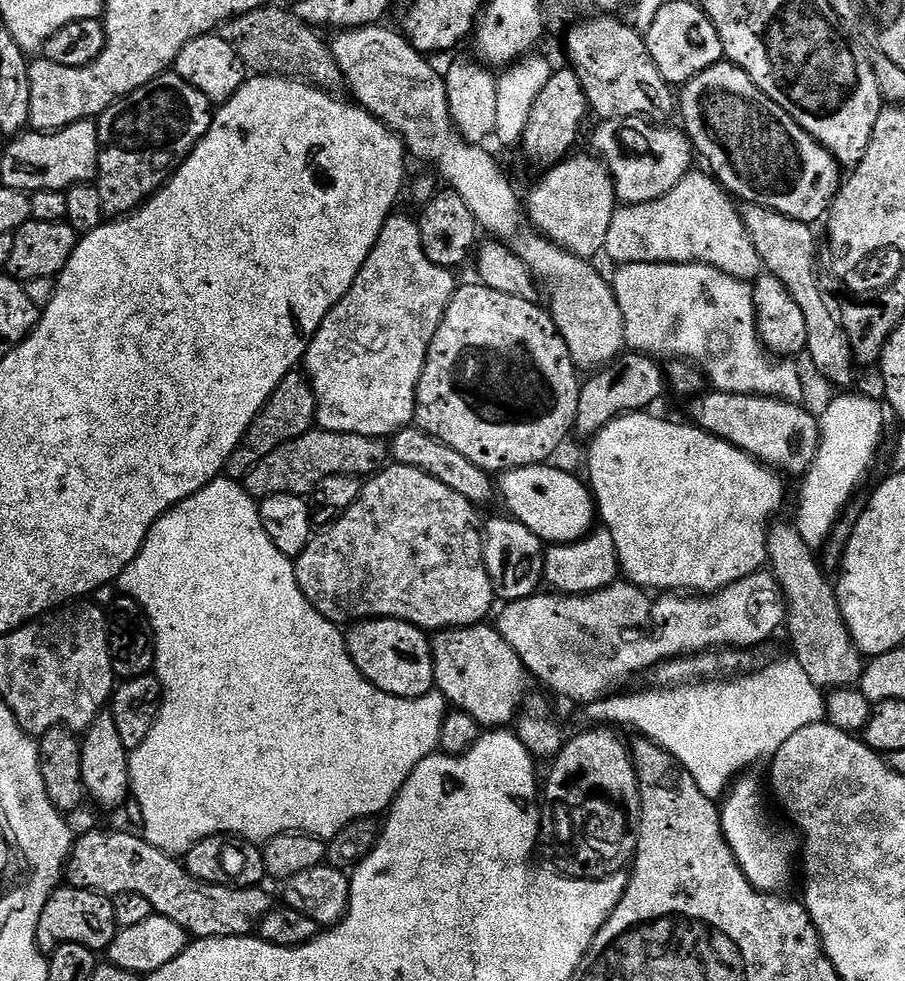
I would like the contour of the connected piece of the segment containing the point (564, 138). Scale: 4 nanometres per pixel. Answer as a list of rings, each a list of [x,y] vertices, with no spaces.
[[[557,67],[553,71],[542,94],[535,99],[522,141],[525,154],[532,160],[541,160],[544,166],[565,159],[575,149],[572,147],[576,144],[576,135],[579,134],[584,119],[589,119],[590,116],[588,99],[578,74],[571,67],[563,67]]]

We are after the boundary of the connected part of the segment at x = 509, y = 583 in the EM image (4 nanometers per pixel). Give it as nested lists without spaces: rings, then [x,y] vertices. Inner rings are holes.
[[[501,514],[482,528],[484,541],[484,565],[486,574],[490,574],[490,582],[496,591],[496,599],[500,602],[521,600],[537,595],[544,584],[544,554],[546,545],[522,522]]]

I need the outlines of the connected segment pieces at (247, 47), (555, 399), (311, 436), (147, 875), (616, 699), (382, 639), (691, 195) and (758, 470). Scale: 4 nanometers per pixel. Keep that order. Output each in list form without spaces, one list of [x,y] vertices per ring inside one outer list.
[[[275,6],[250,10],[246,14],[235,16],[226,25],[226,39],[232,43],[234,50],[238,50],[244,67],[249,73],[295,78],[309,84],[315,84],[317,88],[323,88],[326,92],[336,94],[339,93],[339,88],[343,89],[345,87],[344,75],[334,58],[331,43],[327,39],[323,40],[320,35],[321,33],[311,24],[304,23],[295,11],[288,9],[287,12],[286,9],[275,8]]]
[[[473,282],[473,284],[461,283],[456,293],[450,298],[446,306],[446,314],[438,326],[438,334],[430,342],[430,350],[426,358],[426,366],[422,370],[422,378],[418,382],[416,391],[416,418],[415,427],[438,438],[446,446],[458,450],[465,458],[470,458],[474,466],[478,466],[483,472],[499,474],[509,472],[515,468],[525,468],[535,464],[543,464],[551,461],[552,455],[564,444],[564,439],[573,435],[578,414],[578,394],[582,383],[581,373],[572,361],[570,350],[562,338],[562,334],[556,329],[556,324],[551,315],[543,307],[539,308],[536,300],[526,298],[514,298],[514,294],[502,294],[498,290],[490,290],[485,284]]]
[[[313,430],[288,440],[278,446],[278,450],[266,454],[266,458],[262,458],[262,462],[258,462],[258,466],[248,472],[242,483],[244,489],[255,496],[257,501],[274,494],[307,497],[313,486],[322,482],[322,478],[330,478],[330,474],[368,478],[381,471],[389,460],[389,445],[379,436]]]
[[[125,831],[77,835],[68,855],[67,883],[73,888],[85,888],[109,898],[118,894],[142,894],[155,915],[178,922],[192,938],[250,936],[259,929],[260,919],[273,911],[272,896],[263,892],[263,887],[229,888],[227,884],[201,884],[177,857],[150,846],[143,835]]]
[[[793,658],[776,660],[765,668],[760,666],[735,678],[705,680],[677,688],[652,686],[649,692],[620,695],[624,694],[613,694],[583,705],[582,712],[589,720],[587,723],[592,726],[619,726],[621,729],[637,728],[640,731],[637,733],[643,739],[653,740],[655,744],[665,748],[676,763],[686,769],[690,778],[698,782],[698,790],[714,801],[719,801],[733,781],[751,769],[748,768],[751,764],[756,764],[759,760],[771,761],[776,752],[782,750],[782,742],[786,742],[793,734],[798,734],[798,730],[825,719],[825,693],[810,680],[799,662]]]
[[[362,620],[347,629],[348,653],[358,670],[378,690],[398,698],[418,698],[433,691],[432,641],[425,629],[405,620]]]
[[[693,170],[687,176],[682,178],[682,182],[678,182],[678,186],[674,186],[674,190],[667,192],[662,198],[658,198],[654,202],[646,202],[645,204],[625,204],[617,207],[614,218],[610,218],[610,230],[606,230],[606,246],[603,255],[609,256],[613,260],[613,265],[637,264],[638,262],[650,262],[651,264],[705,264],[706,266],[714,266],[718,270],[722,270],[722,274],[730,274],[739,280],[749,282],[755,281],[756,277],[761,275],[762,265],[758,258],[758,250],[754,250],[754,242],[750,240],[750,234],[746,230],[746,226],[740,217],[739,207],[734,203],[733,197],[725,192],[719,180],[707,171]]]
[[[647,411],[630,412],[627,416],[619,416],[607,424],[597,436],[591,437],[588,448],[588,476],[592,495],[596,501],[599,519],[603,527],[608,529],[610,538],[614,538],[614,546],[618,554],[618,562],[623,579],[629,584],[636,584],[645,590],[659,590],[664,594],[711,594],[746,578],[750,574],[761,571],[769,563],[767,554],[767,536],[770,525],[777,519],[780,507],[784,504],[784,480],[781,473],[761,464],[741,448],[726,442],[721,436],[712,436],[699,426],[688,424],[671,424],[668,420],[659,420],[656,416],[648,416]]]

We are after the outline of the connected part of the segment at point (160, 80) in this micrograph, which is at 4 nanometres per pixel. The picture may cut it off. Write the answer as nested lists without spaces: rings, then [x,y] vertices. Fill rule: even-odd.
[[[172,70],[146,82],[146,86],[134,90],[129,96],[123,96],[109,106],[98,117],[100,153],[94,181],[98,194],[102,197],[105,217],[119,218],[136,211],[145,200],[164,187],[186,157],[196,149],[196,143],[208,133],[213,115],[214,106],[208,101],[206,94],[194,90],[190,82],[186,82]]]

